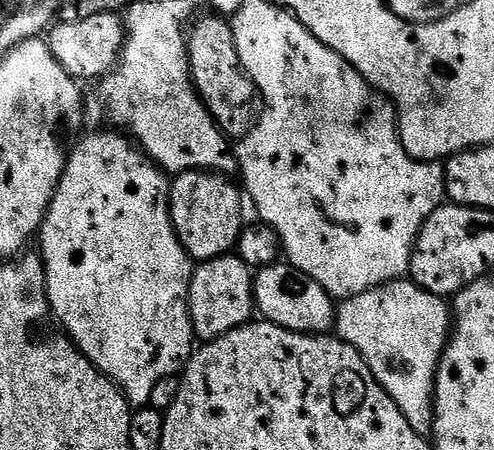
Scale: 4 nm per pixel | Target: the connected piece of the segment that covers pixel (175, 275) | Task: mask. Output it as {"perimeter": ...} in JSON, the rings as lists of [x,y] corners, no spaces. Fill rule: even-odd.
{"perimeter":[[[112,129],[103,130],[97,135],[86,136],[73,151],[71,148],[64,164],[60,183],[52,198],[52,204],[48,206],[48,215],[38,232],[38,244],[40,243],[38,251],[44,261],[44,280],[48,291],[48,305],[54,319],[56,315],[57,321],[64,326],[63,334],[75,343],[78,350],[111,383],[116,384],[133,408],[139,409],[149,406],[150,393],[154,390],[154,385],[158,385],[158,381],[162,381],[162,377],[179,376],[194,354],[194,346],[192,347],[194,332],[192,318],[188,312],[188,290],[192,284],[194,263],[188,252],[180,244],[176,231],[172,228],[172,215],[168,211],[169,176],[161,171],[131,138]]]}

